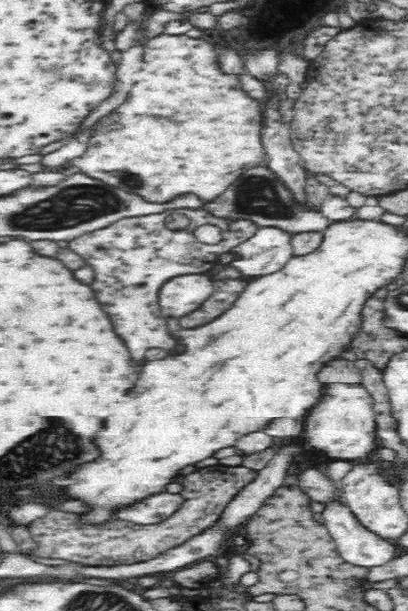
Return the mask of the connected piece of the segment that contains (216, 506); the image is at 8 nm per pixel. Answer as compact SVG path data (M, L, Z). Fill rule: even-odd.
M220 463L184 475L183 479L178 479L182 485L182 491L179 493L182 503L168 519L155 524L136 525L130 521L114 519L104 525L88 525L82 523L80 517L74 513L49 511L42 519L36 519L28 525L28 531L32 533L32 539L36 543L34 555L44 559L64 559L82 565L108 567L148 561L156 557L158 547L166 547L168 550L174 545L185 543L200 531L204 531L208 525L212 525L220 517L224 507L230 503L230 499L254 477L256 472L242 465L224 466Z

